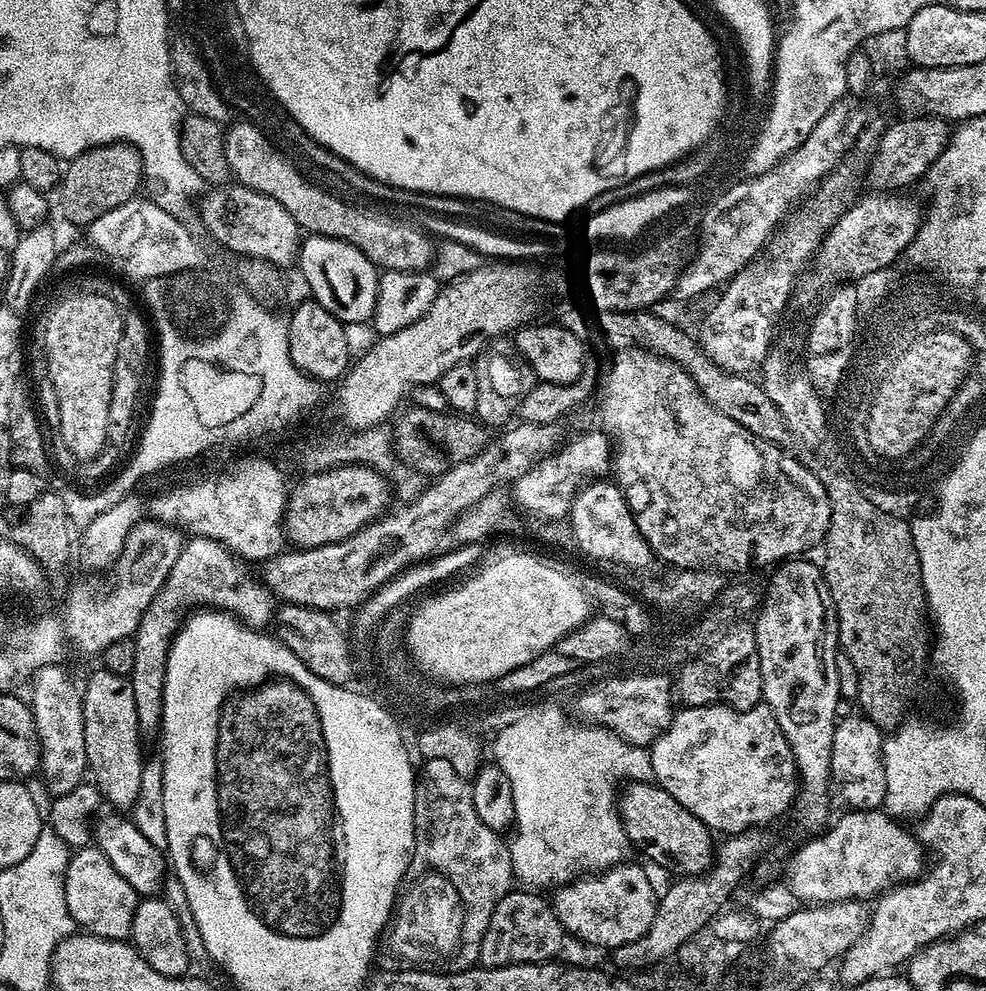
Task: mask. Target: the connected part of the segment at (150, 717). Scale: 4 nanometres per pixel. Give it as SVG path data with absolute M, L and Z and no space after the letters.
M192 536L185 543L182 554L178 554L178 562L174 562L154 602L150 602L146 614L142 614L142 622L134 637L136 649L130 681L141 727L157 729L163 721L164 671L168 649L181 627L185 613L189 610L219 610L231 614L245 628L257 630L267 629L267 624L269 627L273 623L274 597L253 573L253 577L248 573L248 568L245 561L229 552L217 540Z

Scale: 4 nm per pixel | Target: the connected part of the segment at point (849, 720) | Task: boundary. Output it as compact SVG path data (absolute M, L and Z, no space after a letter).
M862 714L841 717L831 743L831 774L847 807L855 811L875 811L885 798L885 778L882 764L883 733Z

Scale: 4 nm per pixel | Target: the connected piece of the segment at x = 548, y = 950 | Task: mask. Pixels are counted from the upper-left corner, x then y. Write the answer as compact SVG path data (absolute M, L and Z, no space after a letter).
M513 890L494 906L486 934L482 934L479 963L485 968L511 964L546 964L557 959L560 947L566 941L564 927L556 917L555 907L543 900L543 895L532 890Z

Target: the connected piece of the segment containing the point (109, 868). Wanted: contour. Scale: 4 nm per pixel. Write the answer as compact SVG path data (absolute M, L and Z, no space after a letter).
M96 846L71 853L71 860L65 872L65 898L75 923L91 935L122 941L131 937L138 895L129 882L114 870L110 858Z

